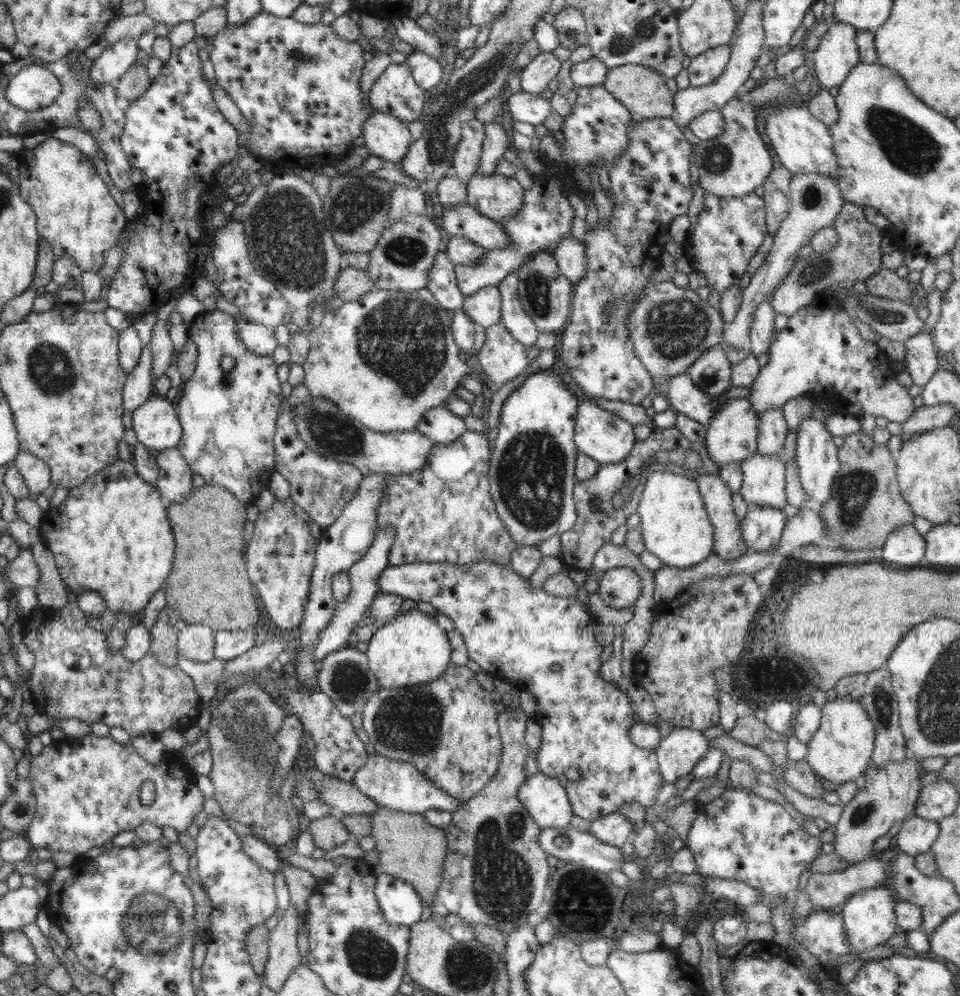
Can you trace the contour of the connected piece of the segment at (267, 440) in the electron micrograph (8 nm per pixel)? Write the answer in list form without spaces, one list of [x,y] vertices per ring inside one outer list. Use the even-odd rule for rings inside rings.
[[[217,309],[208,312],[204,311],[193,318],[189,327],[189,339],[193,340],[197,346],[197,365],[193,375],[185,382],[181,401],[178,402],[177,415],[183,431],[180,437],[180,443],[175,448],[180,451],[180,454],[186,459],[189,467],[193,469],[194,474],[200,475],[205,480],[205,484],[226,487],[240,502],[244,502],[248,505],[254,504],[260,492],[268,488],[269,479],[275,471],[274,435],[276,432],[277,417],[279,416],[278,411],[280,410],[283,398],[282,389],[280,388],[281,383],[278,379],[278,375],[276,375],[278,365],[274,363],[272,355],[260,356],[246,348],[245,342],[240,340],[239,334],[237,334],[235,317],[226,314],[226,312],[220,312],[220,310]],[[222,356],[232,356],[232,358],[236,360],[235,368],[228,373],[222,371],[222,367],[220,367]]]

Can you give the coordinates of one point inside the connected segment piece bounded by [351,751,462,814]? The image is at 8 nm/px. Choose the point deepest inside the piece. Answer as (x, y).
(395, 784)

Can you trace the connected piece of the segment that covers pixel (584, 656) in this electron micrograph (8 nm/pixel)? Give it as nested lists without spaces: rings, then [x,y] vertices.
[[[483,560],[482,562],[475,562],[474,564],[446,564],[446,563],[412,563],[402,564],[398,566],[386,567],[378,577],[377,580],[379,592],[388,592],[397,594],[402,598],[420,602],[430,602],[436,608],[437,612],[446,614],[455,628],[460,631],[463,636],[464,643],[467,646],[469,659],[480,664],[482,671],[488,673],[494,679],[506,678],[515,684],[515,689],[519,692],[527,691],[536,697],[536,704],[538,710],[531,716],[540,728],[542,729],[542,739],[539,751],[537,752],[537,766],[538,771],[546,776],[563,779],[563,772],[570,767],[577,768],[581,772],[580,781],[571,784],[565,782],[566,793],[570,798],[570,804],[573,808],[573,814],[584,818],[584,820],[596,820],[602,818],[607,814],[616,812],[623,804],[633,803],[634,800],[643,806],[652,807],[655,805],[656,797],[660,790],[666,785],[666,781],[662,779],[661,772],[658,770],[657,754],[654,750],[638,747],[631,741],[629,731],[636,721],[634,717],[636,714],[632,708],[631,699],[627,694],[620,692],[615,684],[611,684],[602,680],[599,676],[599,669],[602,666],[600,661],[603,652],[602,645],[594,637],[594,626],[598,620],[584,607],[582,601],[578,600],[576,596],[566,598],[562,596],[554,596],[542,589],[532,589],[530,587],[529,579],[525,576],[520,576],[517,572],[512,570],[510,564],[499,564],[499,562],[489,562]]]

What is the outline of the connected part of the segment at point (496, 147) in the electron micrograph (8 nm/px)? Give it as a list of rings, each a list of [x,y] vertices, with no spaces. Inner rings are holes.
[[[492,121],[483,123],[483,127],[485,137],[476,174],[490,176],[490,174],[496,174],[496,164],[500,164],[504,160],[504,152],[509,148],[509,143],[502,124]]]

